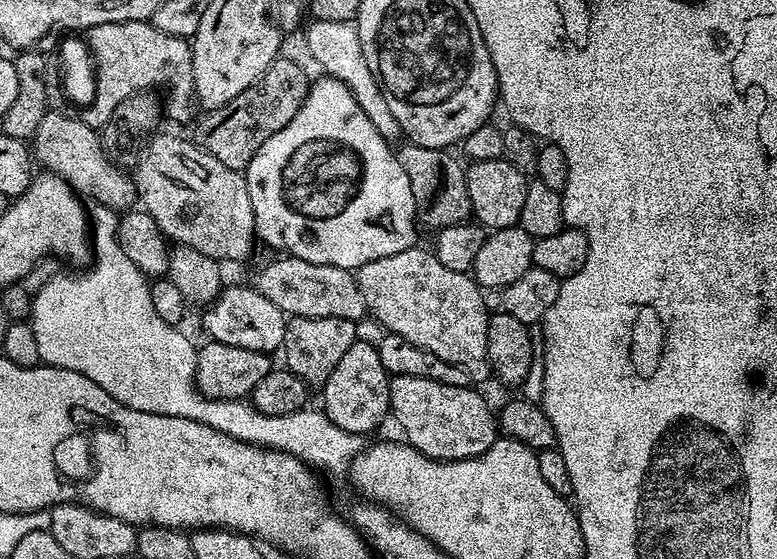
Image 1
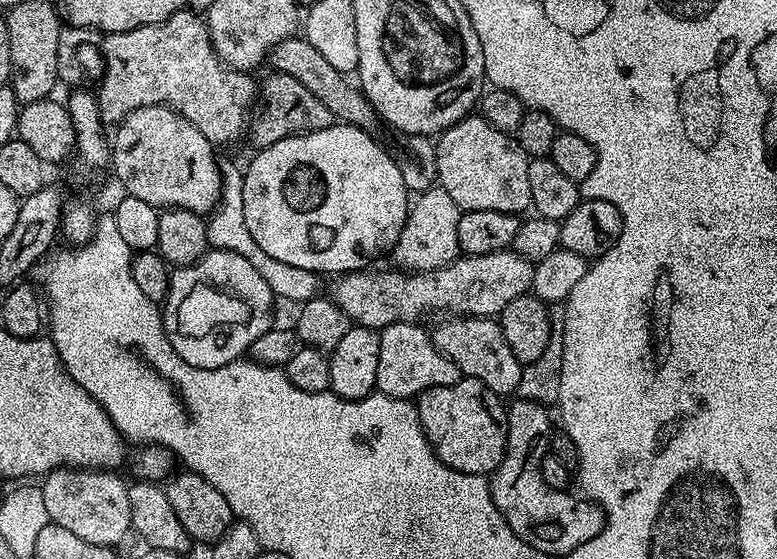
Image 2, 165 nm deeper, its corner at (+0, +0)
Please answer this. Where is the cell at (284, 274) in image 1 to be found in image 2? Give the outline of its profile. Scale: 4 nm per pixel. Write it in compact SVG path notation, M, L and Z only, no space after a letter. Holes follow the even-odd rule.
M514 250L477 256L461 255L451 264L431 268L429 272L372 271L343 273L337 279L340 281L333 286L330 298L346 313L353 325L377 330L398 322L410 324L423 321L427 312L496 318L503 308L514 302L514 298L531 293L534 278L533 261Z

